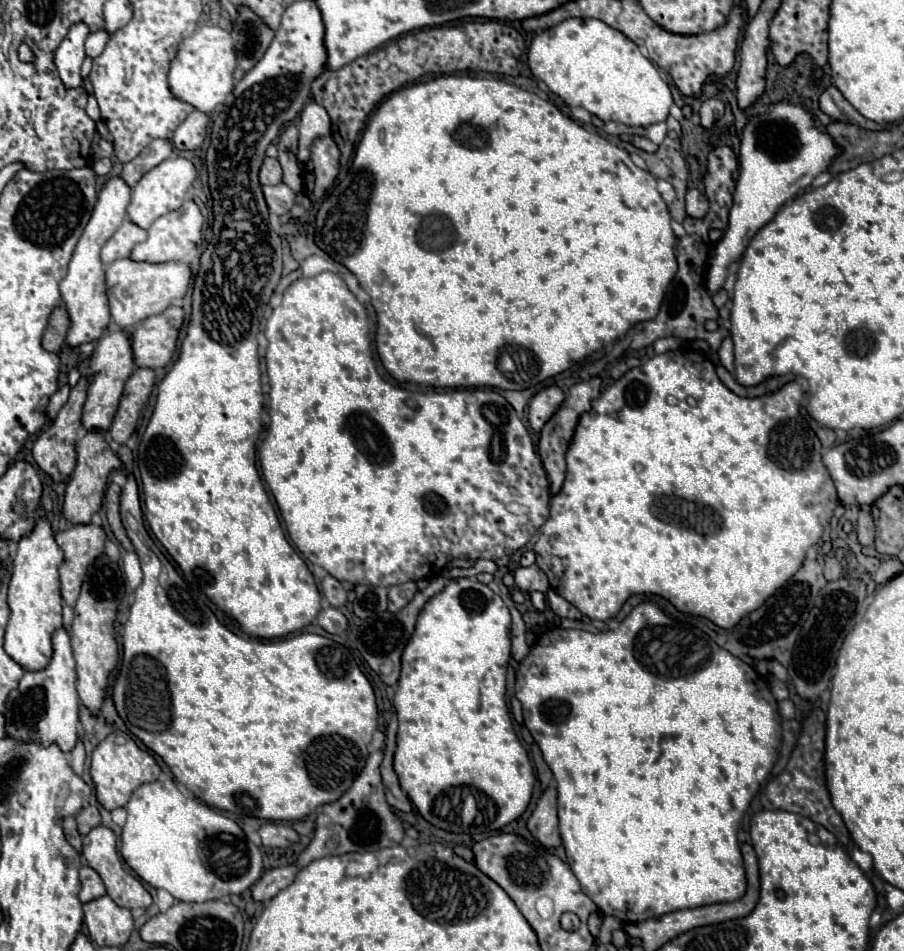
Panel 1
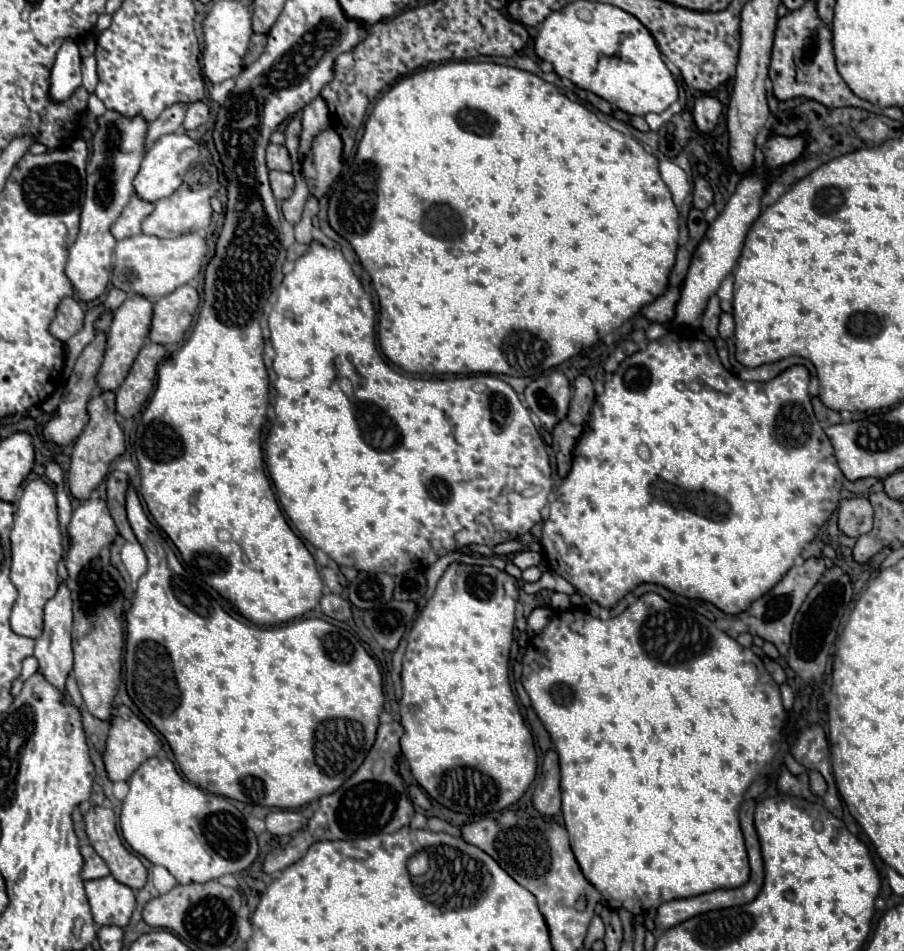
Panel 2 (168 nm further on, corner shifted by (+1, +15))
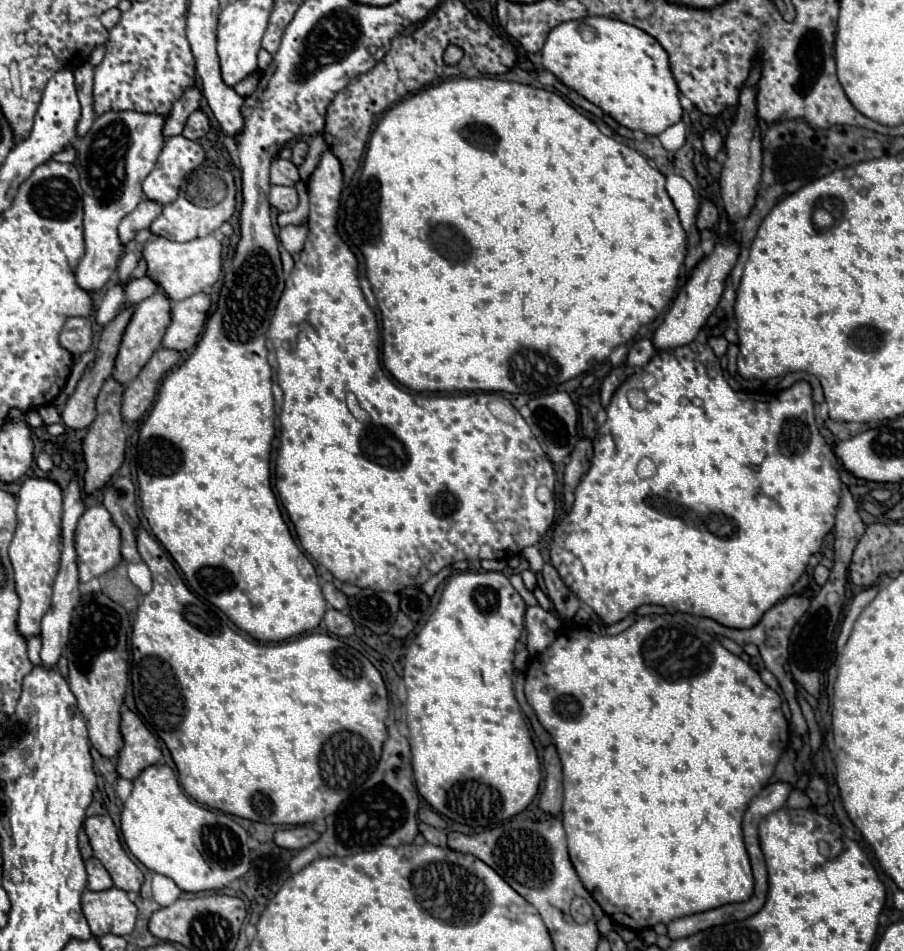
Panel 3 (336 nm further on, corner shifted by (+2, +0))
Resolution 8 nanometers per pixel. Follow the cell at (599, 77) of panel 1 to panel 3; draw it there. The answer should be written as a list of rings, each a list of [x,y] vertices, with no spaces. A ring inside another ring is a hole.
[[[583,17],[577,21],[565,21],[557,25],[545,41],[543,47],[543,67],[557,75],[557,79],[567,85],[569,89],[583,95],[587,101],[603,109],[607,115],[611,115],[619,125],[625,125],[629,129],[639,129],[647,135],[659,135],[669,125],[681,121],[683,109],[677,99],[677,83],[669,71],[669,59],[663,47],[645,31],[627,25],[617,19],[609,17]]]

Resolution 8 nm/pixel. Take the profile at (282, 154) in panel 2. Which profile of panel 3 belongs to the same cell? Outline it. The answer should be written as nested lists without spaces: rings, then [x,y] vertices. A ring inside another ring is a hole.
[[[275,159],[271,163],[271,183],[273,185],[295,185],[299,181],[297,167],[287,159]]]

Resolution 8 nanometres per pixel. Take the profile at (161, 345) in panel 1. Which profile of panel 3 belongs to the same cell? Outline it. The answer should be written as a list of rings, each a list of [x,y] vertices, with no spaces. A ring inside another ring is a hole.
[[[197,293],[191,295],[189,299],[173,303],[171,325],[167,327],[161,345],[165,349],[175,349],[175,351],[187,351],[187,347],[193,349],[203,331],[209,307],[211,307],[211,299],[205,293]]]

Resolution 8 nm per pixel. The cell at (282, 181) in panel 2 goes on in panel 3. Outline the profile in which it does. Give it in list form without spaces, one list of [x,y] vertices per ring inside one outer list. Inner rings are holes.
[[[271,185],[269,201],[279,211],[293,211],[297,207],[297,191],[295,191],[295,187]]]

